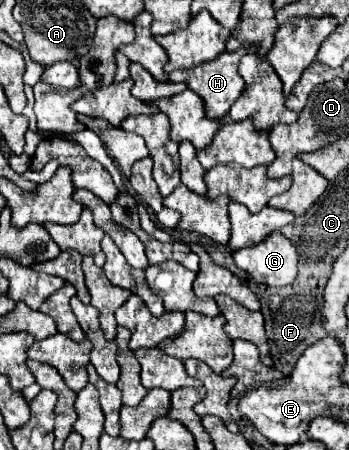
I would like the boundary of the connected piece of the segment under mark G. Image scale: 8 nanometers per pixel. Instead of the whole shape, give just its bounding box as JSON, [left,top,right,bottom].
[234,232,298,288]

